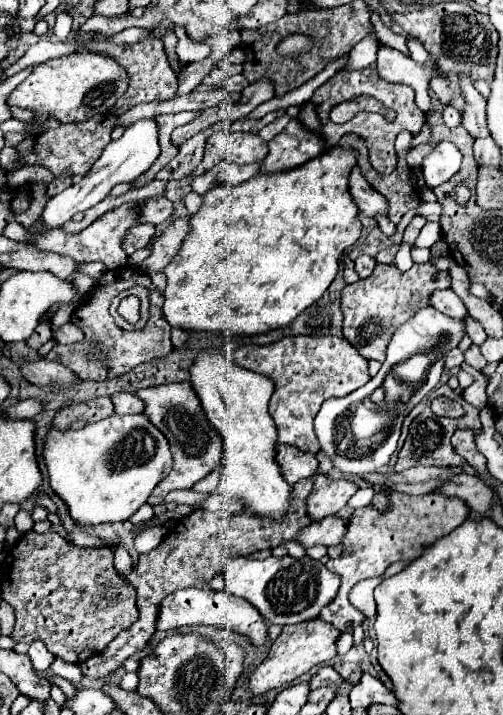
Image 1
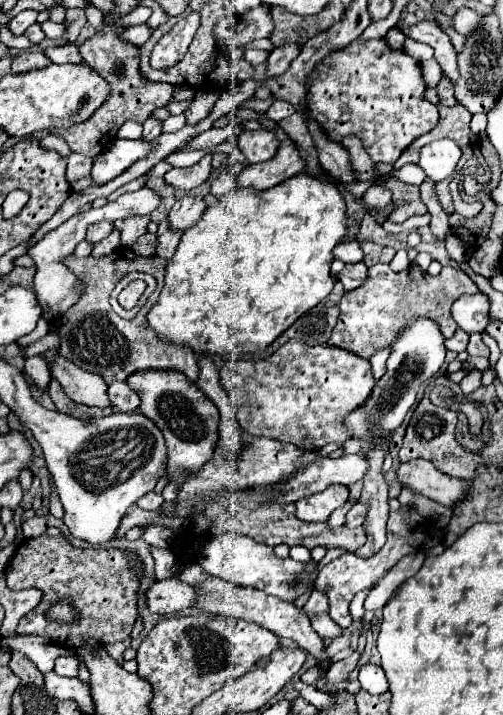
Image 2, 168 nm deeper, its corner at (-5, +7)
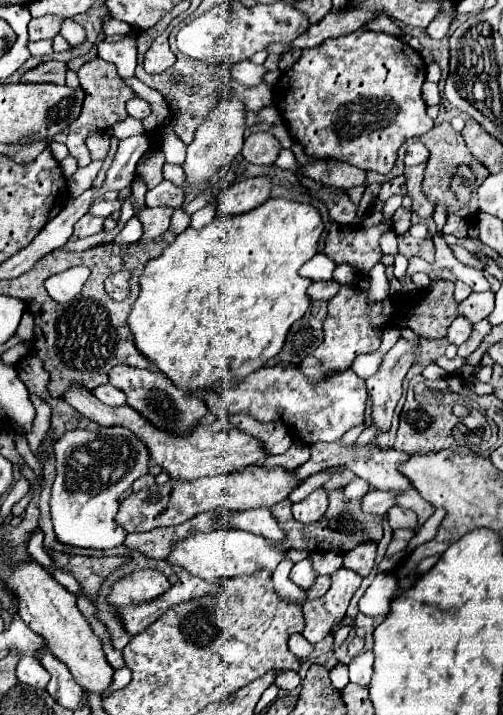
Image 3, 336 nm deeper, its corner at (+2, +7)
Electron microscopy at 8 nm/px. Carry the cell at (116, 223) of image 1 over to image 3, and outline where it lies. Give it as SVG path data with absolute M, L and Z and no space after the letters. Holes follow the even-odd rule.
M91 213L83 215L77 223L75 223L75 235L77 237L89 237L89 235L95 235L103 231L103 219L101 217L95 217Z

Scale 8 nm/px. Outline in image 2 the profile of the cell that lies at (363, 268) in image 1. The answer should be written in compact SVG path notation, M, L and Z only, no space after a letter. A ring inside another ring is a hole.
M360 261L360 263L346 265L344 271L338 275L338 279L342 281L342 285L344 285L346 291L352 291L352 289L360 287L362 281L366 281L366 273L368 273L368 267L366 267L364 261Z

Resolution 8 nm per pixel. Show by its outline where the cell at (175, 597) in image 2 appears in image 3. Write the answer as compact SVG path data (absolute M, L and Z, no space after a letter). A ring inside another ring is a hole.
M137 569L125 577L121 577L109 591L109 605L133 605L151 601L167 591L169 581L161 571L155 569Z

